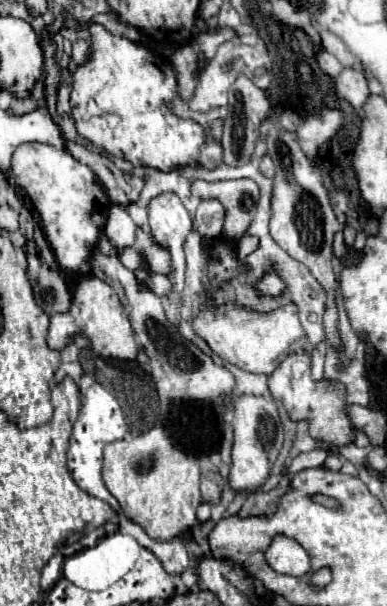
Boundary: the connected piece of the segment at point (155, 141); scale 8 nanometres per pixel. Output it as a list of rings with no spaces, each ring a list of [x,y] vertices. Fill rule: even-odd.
[[[91,25],[89,33],[91,57],[85,65],[75,69],[71,91],[71,109],[79,135],[113,157],[161,171],[193,163],[199,163],[207,169],[221,165],[221,145],[217,141],[207,143],[203,129],[195,121],[179,119],[169,111],[167,103],[173,99],[177,85],[175,71],[169,61],[163,61],[137,43],[107,33],[101,25]],[[89,99],[93,99],[103,113],[119,115],[119,125],[111,129],[97,121],[83,121]]]

